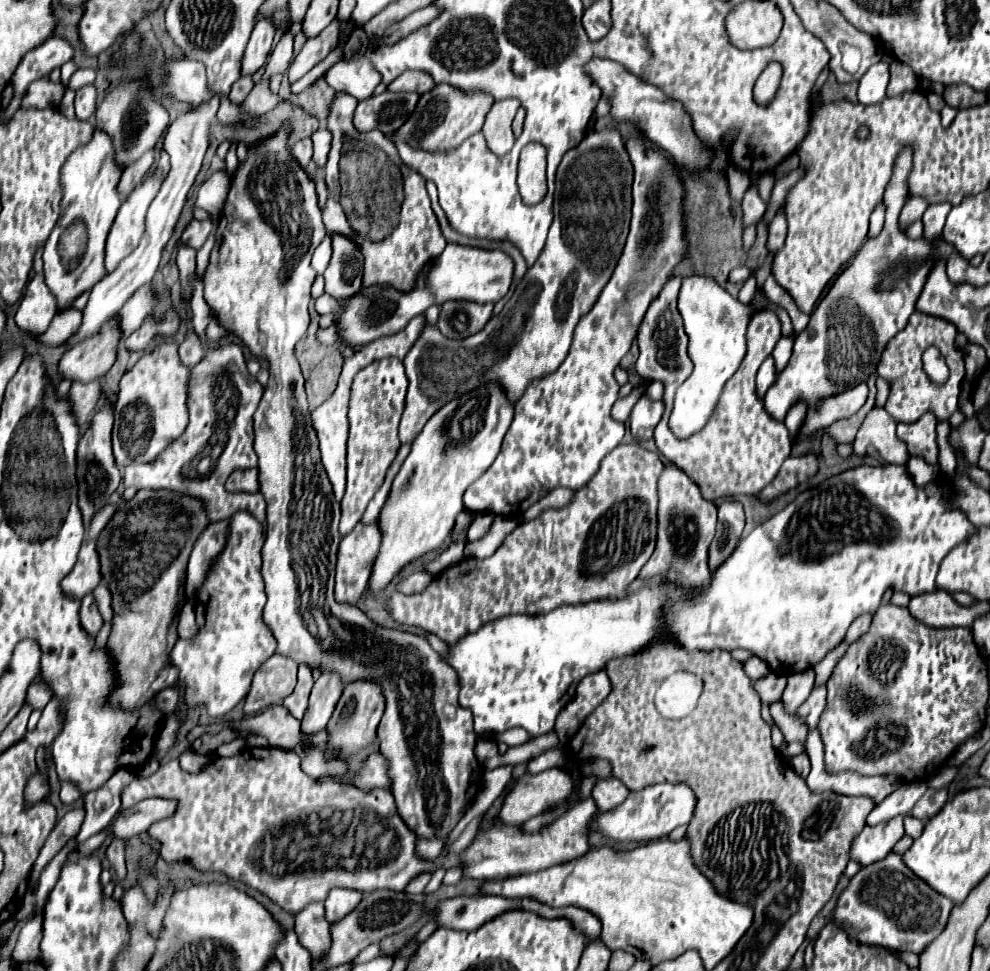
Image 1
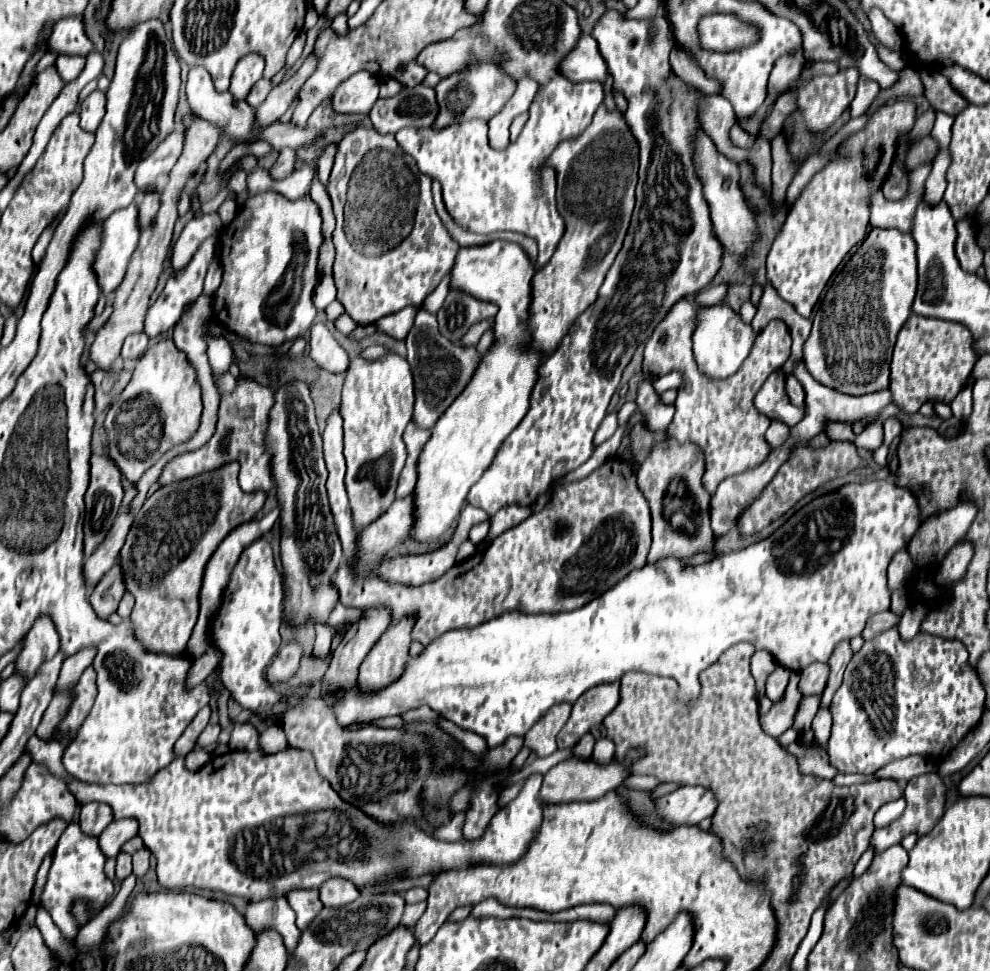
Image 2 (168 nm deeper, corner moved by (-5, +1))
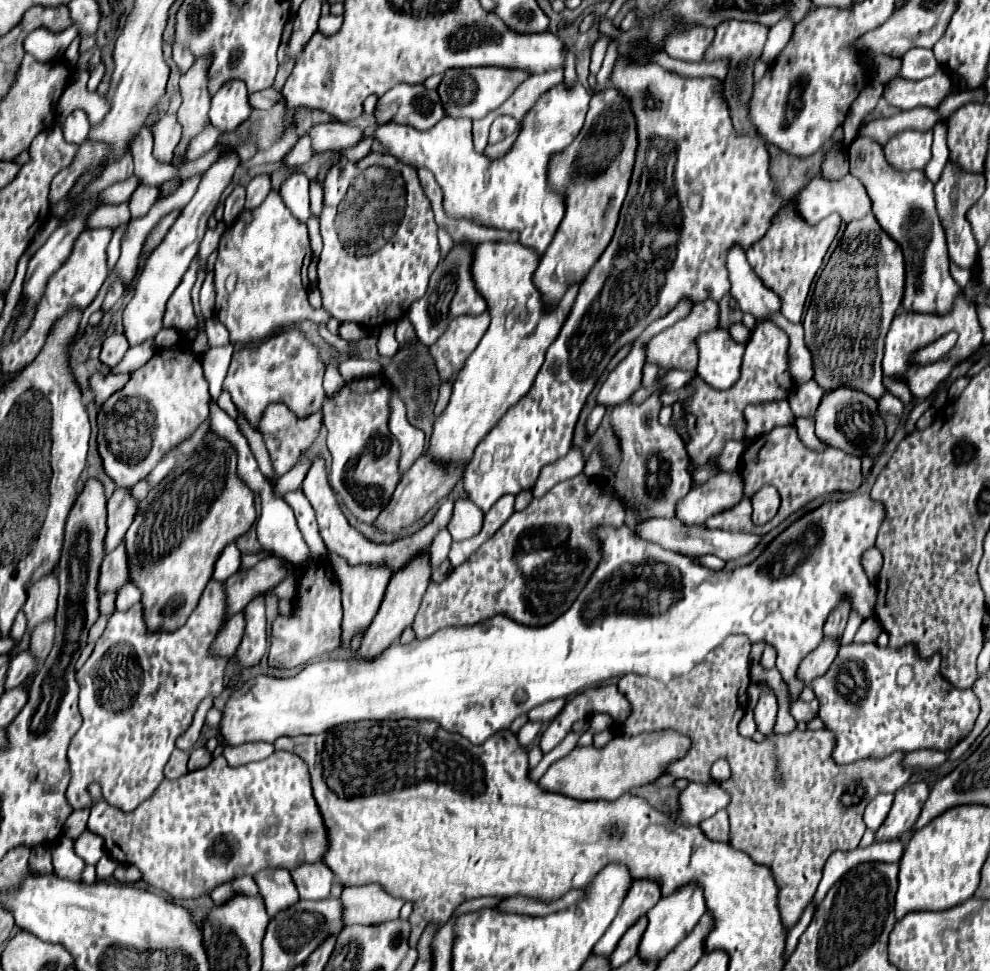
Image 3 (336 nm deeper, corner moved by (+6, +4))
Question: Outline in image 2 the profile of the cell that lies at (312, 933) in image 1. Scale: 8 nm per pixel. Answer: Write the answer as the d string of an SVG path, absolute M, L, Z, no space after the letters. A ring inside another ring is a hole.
M296 889L296 891L290 891L286 899L296 911L296 925L300 929L308 929L312 921L318 917L318 913L324 909L316 889Z

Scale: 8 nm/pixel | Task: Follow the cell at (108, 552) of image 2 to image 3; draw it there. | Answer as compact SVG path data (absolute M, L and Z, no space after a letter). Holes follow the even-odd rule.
M117 488L107 502L107 536L105 536L105 552L111 552L123 538L127 528L131 526L137 512L137 500L131 496L129 488Z

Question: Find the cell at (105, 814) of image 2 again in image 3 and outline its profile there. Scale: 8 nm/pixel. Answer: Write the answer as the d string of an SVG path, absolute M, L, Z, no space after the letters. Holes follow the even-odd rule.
M75 810L65 822L65 836L69 836L71 840L81 836L87 830L87 818L89 818L89 810Z

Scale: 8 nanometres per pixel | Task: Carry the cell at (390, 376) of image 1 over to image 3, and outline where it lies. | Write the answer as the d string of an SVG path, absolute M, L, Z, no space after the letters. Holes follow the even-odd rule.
M385 376L353 380L333 398L327 398L323 408L323 424L329 432L327 448L333 456L329 472L331 488L343 498L351 514L367 524L377 520L401 480L399 444L387 426L391 394L393 388Z

